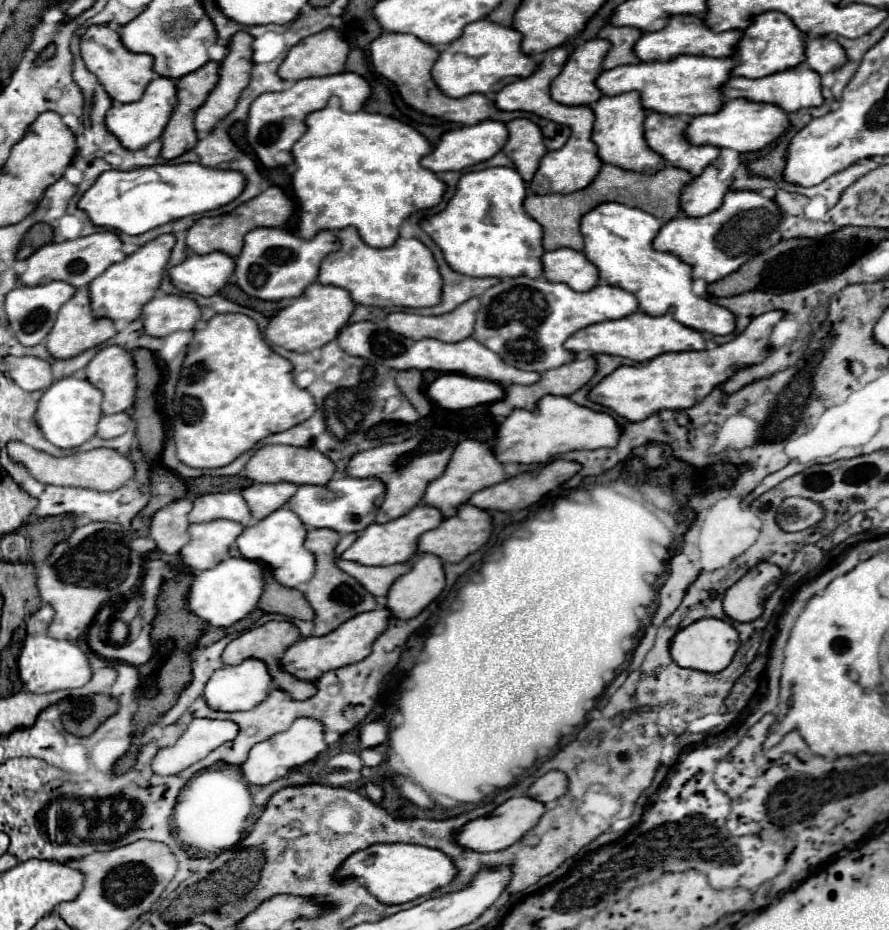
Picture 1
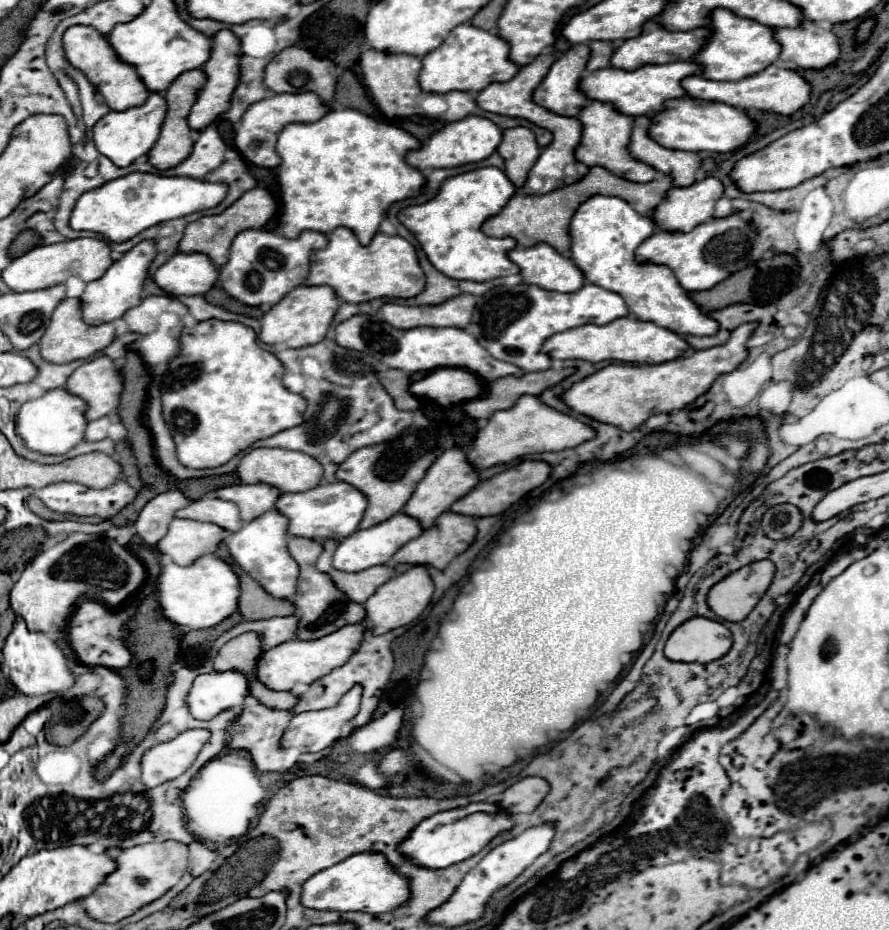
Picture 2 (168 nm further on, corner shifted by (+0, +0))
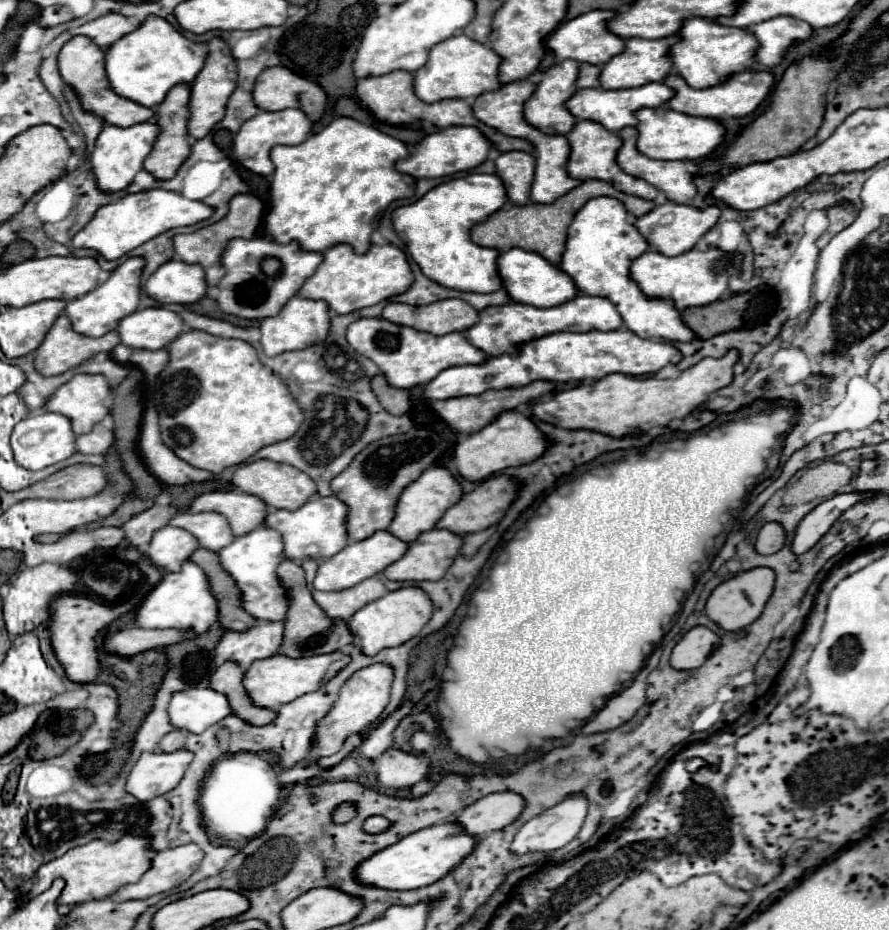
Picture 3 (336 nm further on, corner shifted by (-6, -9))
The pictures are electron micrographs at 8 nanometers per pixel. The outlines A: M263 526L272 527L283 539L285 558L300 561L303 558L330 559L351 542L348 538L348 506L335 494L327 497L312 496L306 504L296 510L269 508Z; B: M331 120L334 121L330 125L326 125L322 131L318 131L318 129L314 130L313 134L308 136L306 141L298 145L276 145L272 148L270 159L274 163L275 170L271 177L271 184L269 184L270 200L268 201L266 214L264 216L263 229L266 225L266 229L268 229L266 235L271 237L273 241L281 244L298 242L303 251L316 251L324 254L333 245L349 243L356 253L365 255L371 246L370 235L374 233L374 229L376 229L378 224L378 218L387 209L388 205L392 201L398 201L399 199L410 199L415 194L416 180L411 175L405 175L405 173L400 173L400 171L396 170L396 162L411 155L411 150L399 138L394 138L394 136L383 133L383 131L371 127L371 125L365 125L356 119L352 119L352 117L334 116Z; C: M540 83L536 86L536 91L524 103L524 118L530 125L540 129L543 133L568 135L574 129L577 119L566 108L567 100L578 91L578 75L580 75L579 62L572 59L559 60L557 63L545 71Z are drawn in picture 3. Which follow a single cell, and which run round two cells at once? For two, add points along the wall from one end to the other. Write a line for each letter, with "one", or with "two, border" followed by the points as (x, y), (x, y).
A: one
B: one
C: one

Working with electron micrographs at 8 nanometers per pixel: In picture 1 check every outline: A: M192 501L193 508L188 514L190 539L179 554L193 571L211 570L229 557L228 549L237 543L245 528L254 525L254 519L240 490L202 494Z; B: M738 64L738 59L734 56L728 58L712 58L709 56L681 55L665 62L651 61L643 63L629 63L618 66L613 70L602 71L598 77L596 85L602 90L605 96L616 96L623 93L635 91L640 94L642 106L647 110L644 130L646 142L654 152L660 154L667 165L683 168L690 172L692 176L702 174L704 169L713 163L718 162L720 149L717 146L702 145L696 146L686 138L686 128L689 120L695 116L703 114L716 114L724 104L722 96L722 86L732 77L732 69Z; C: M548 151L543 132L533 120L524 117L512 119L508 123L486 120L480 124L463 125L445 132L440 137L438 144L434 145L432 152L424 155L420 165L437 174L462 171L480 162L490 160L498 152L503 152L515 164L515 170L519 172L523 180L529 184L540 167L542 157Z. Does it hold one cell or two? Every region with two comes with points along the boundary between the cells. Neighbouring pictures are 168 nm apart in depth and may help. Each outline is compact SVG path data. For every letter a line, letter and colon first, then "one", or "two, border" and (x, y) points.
A: two, border (191, 524), (224, 518), (238, 521), (245, 527)
B: two, border (648, 112), (655, 110), (657, 112), (683, 116), (688, 120)
C: two, border (506, 123), (508, 139), (501, 148), (501, 151)

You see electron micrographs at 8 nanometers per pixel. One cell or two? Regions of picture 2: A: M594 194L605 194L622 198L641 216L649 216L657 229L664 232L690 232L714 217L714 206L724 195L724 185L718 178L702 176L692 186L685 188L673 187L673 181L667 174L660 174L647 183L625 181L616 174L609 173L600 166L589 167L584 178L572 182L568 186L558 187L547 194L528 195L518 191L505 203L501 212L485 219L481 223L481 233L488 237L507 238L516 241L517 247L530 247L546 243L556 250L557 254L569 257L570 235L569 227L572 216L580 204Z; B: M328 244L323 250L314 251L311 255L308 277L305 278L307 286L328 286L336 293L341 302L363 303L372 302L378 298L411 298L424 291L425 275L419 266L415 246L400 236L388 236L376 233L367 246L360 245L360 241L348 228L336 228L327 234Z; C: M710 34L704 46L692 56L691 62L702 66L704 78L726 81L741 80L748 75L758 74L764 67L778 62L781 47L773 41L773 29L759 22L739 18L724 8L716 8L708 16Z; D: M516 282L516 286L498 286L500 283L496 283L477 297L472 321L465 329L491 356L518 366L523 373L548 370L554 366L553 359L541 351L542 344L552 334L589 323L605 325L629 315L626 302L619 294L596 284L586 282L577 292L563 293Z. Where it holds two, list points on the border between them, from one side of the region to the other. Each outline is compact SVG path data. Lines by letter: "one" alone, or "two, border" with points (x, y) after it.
A: two, border (672, 186), (653, 208), (651, 216)
B: one
C: one
D: one

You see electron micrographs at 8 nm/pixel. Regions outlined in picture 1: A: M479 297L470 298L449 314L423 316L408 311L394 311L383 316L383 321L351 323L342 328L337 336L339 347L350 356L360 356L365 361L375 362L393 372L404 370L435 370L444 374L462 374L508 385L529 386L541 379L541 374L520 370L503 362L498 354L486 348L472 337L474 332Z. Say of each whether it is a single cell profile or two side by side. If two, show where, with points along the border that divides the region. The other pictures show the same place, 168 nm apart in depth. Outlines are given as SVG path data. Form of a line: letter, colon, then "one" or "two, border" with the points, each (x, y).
A: two, border (383, 321), (390, 330), (414, 340), (433, 337), (442, 341), (453, 342), (471, 337)

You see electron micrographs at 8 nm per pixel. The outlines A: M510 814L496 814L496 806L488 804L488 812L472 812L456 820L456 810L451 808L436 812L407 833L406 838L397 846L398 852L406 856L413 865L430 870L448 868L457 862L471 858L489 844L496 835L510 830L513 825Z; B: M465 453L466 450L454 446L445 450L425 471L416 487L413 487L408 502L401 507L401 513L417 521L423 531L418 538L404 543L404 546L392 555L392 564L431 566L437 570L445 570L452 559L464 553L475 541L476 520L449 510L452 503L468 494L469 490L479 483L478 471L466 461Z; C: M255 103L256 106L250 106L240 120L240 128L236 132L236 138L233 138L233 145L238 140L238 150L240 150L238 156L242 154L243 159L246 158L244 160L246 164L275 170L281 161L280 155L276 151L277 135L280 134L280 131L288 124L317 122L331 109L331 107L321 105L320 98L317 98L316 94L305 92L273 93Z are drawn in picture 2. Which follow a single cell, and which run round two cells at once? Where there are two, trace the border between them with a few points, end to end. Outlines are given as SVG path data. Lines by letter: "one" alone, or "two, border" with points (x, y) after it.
A: one
B: two, border (448, 508), (430, 526), (423, 530)
C: one

